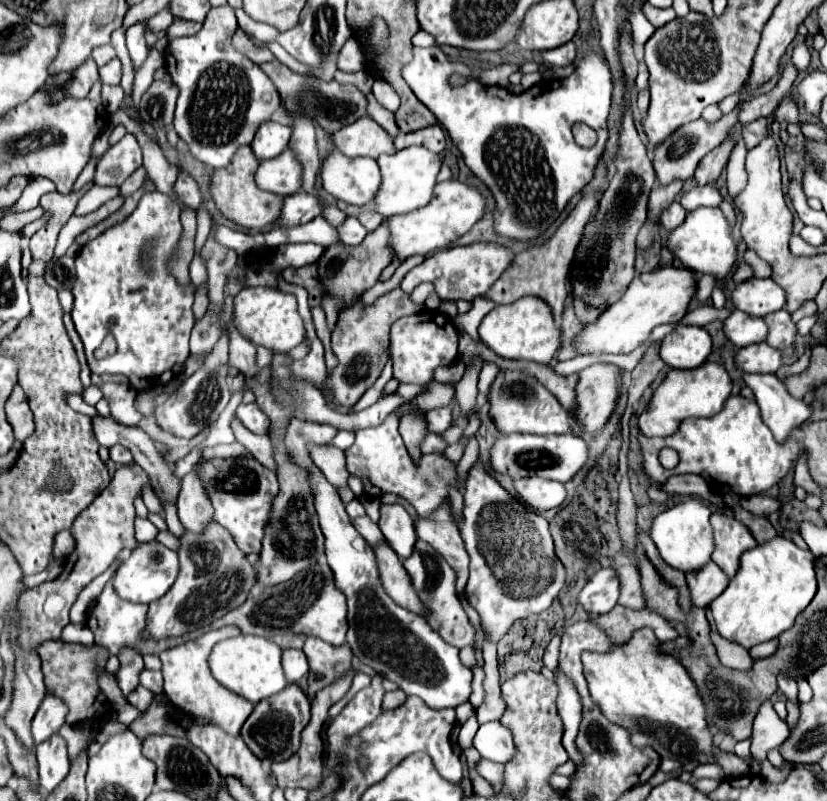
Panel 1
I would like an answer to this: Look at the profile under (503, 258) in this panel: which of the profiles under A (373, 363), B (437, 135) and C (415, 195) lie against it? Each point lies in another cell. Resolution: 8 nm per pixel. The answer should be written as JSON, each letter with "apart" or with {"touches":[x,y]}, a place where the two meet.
{"A":{"touches":[404,290]},"B":"apart","C":"apart"}

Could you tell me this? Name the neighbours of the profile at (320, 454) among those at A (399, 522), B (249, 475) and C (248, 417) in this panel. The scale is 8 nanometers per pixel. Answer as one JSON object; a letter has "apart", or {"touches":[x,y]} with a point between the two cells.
{"A":"apart","B":"apart","C":"apart"}

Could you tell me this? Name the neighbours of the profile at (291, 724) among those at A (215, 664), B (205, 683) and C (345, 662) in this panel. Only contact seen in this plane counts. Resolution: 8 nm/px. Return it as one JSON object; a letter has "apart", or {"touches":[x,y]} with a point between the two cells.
{"A":{"touches":[272,695]},"B":{"touches":[246,719]},"C":{"touches":[306,694]}}

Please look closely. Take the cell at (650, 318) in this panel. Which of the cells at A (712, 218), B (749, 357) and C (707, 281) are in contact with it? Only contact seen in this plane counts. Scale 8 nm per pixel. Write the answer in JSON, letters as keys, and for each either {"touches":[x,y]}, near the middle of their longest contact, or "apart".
{"A":{"touches":[689,268]},"B":"apart","C":{"touches":[696,286]}}

